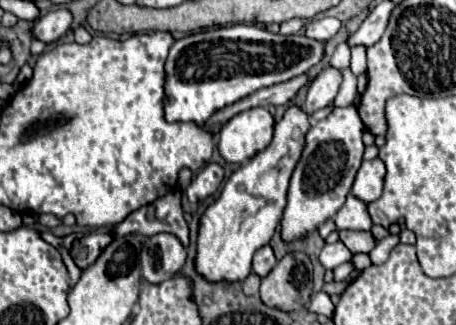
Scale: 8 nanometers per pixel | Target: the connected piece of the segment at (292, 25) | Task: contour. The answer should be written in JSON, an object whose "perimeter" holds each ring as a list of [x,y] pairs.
{"perimeter":[[[295,18],[295,20],[287,20],[287,22],[283,22],[283,24],[279,24],[279,32],[283,34],[283,36],[289,36],[289,34],[297,34],[301,28],[303,28],[303,20],[299,20],[299,18]]]}

